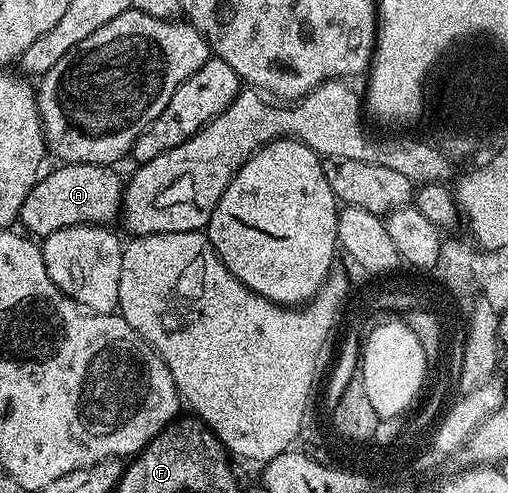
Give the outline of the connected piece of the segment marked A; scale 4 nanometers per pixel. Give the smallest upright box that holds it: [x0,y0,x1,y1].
[20,163,124,237]

